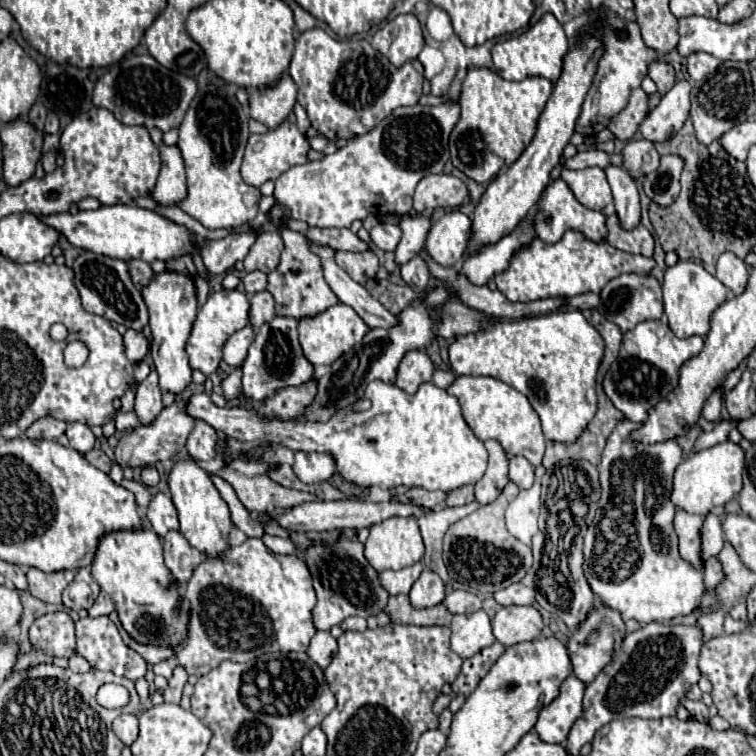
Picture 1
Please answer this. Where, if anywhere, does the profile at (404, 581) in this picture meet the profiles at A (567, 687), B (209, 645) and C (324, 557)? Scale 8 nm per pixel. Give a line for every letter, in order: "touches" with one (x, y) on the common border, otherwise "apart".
A: apart
B: apart
C: touches (382, 584)

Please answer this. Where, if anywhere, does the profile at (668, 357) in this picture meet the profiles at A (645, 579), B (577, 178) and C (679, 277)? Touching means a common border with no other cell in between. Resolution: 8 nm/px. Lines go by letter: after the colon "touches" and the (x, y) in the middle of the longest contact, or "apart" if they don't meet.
A: touches (633, 420)
B: apart
C: touches (678, 336)

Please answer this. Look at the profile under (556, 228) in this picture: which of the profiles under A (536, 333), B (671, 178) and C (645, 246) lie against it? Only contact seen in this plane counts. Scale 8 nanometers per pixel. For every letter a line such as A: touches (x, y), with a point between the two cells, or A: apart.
A: apart
B: apart
C: touches (606, 228)

